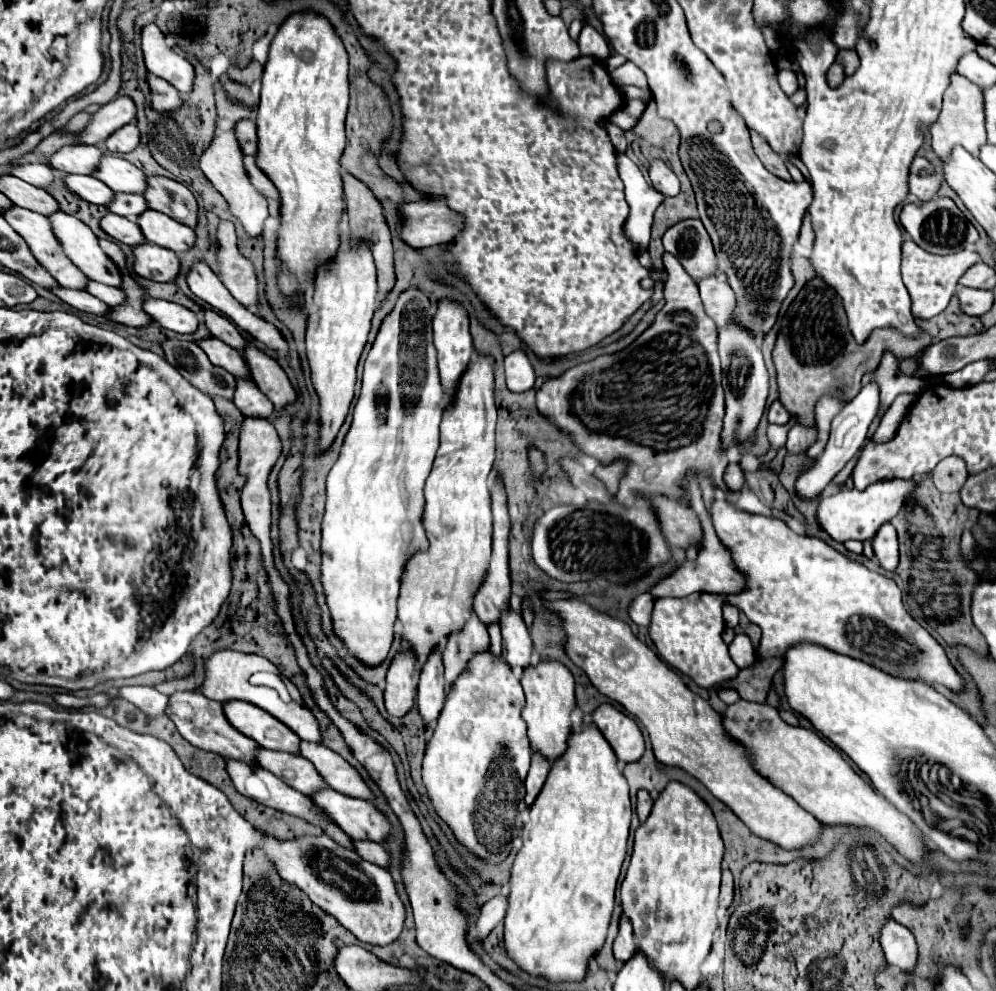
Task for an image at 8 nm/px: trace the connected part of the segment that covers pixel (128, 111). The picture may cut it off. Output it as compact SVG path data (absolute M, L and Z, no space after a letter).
M116 97L114 101L102 105L96 113L92 113L86 129L78 133L76 143L80 145L98 145L108 139L116 129L128 125L136 119L136 105L130 97Z

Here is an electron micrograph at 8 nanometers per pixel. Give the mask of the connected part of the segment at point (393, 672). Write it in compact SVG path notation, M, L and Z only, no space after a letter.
M408 649L392 661L386 677L384 701L386 709L394 717L404 717L416 705L416 689L418 689L418 659Z

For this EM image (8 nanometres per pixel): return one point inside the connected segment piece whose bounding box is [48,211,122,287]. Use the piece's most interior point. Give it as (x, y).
(79, 243)

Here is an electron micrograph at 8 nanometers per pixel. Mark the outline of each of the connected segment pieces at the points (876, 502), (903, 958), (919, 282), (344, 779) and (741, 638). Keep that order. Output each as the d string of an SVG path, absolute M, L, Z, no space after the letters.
M892 479L892 481L880 481L870 485L864 491L858 489L842 489L840 493L834 495L824 495L820 499L818 511L816 511L816 521L822 531L826 531L834 541L844 543L848 539L856 541L866 541L872 539L878 531L880 525L888 523L904 505L904 501L914 493L916 483L904 481L904 479Z
M888 919L880 931L880 945L890 965L896 965L902 971L914 969L916 959L918 959L916 941L914 941L914 935L906 927L896 923L894 919Z
M906 239L902 243L902 281L910 293L912 299L912 317L914 319L930 319L938 315L946 305L950 303L958 279L974 265L980 257L974 251L958 251L954 255L932 255L928 251L922 251L912 239Z
M302 741L300 755L316 767L318 775L332 789L338 789L340 793L344 793L348 797L358 797L358 799L368 799L368 801L374 799L372 791L366 787L366 783L358 775L358 771L352 765L348 765L338 753L326 749L324 745Z
M736 635L734 637L734 641L730 643L730 657L740 669L746 669L756 661L754 647L752 647L752 643L746 635Z

